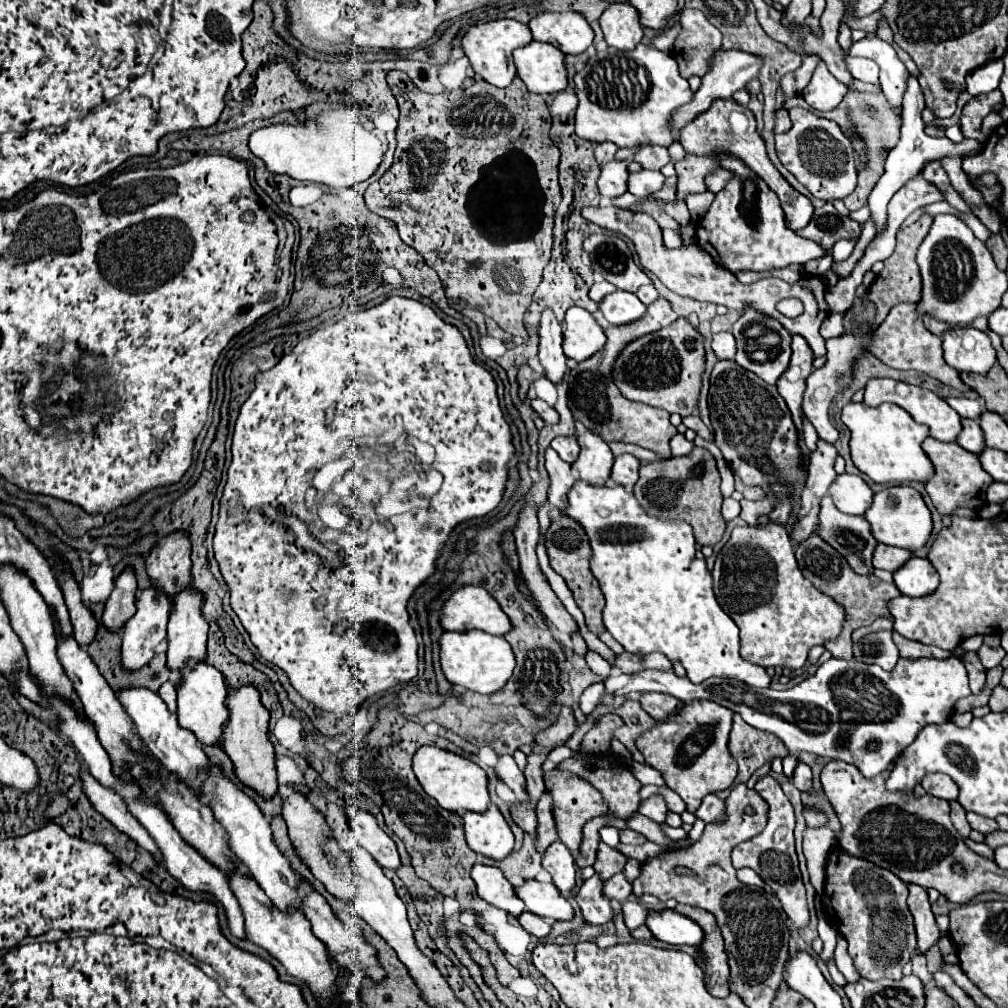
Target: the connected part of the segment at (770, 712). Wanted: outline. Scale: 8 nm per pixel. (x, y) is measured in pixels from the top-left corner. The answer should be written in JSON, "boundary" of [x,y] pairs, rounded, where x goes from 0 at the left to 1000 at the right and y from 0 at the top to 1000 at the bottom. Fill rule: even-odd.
{"boundary":[[[951,652],[941,654],[892,654],[888,666],[876,666],[868,660],[858,660],[848,654],[822,654],[809,670],[801,672],[793,680],[769,686],[751,684],[731,674],[705,672],[689,680],[682,672],[670,670],[670,666],[634,666],[628,670],[606,670],[598,676],[600,688],[594,699],[604,699],[608,691],[624,688],[654,686],[672,691],[678,697],[688,693],[709,695],[737,711],[737,715],[753,725],[771,729],[785,749],[777,755],[777,767],[787,771],[791,761],[789,749],[803,745],[814,751],[834,753],[848,759],[858,771],[876,767],[882,757],[904,737],[910,727],[924,717],[938,717],[943,713],[949,693],[963,689],[961,672]]]}

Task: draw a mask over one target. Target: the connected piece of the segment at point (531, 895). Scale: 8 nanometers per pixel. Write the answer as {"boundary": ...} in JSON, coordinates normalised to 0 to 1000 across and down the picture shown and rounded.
{"boundary":[[[521,874],[517,880],[511,880],[511,886],[519,892],[521,902],[535,910],[547,910],[551,914],[564,914],[568,910],[568,900],[555,888],[549,876]]]}

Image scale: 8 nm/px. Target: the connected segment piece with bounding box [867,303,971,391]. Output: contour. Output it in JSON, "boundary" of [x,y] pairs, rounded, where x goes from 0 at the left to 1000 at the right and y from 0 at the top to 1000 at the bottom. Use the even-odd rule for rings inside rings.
{"boundary":[[[894,301],[888,303],[880,316],[868,326],[866,330],[866,338],[860,342],[860,348],[866,350],[870,356],[874,356],[878,362],[886,364],[886,366],[908,366],[914,370],[920,370],[922,374],[947,384],[951,388],[963,388],[953,376],[951,376],[951,368],[947,368],[945,364],[941,364],[936,358],[936,346],[934,346],[934,338],[930,332],[922,330],[910,311],[908,301]]]}

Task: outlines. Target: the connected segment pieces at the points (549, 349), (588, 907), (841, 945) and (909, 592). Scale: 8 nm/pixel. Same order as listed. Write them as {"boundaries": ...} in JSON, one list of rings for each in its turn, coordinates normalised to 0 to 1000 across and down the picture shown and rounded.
{"boundaries":[[[[541,307],[537,313],[537,324],[535,324],[535,358],[541,368],[541,374],[549,380],[555,380],[555,376],[563,370],[563,354],[559,352],[559,332],[557,322],[551,316],[547,307]]],[[[588,868],[586,872],[582,872],[576,878],[574,886],[570,888],[570,892],[576,900],[578,914],[584,918],[598,918],[598,916],[606,914],[606,910],[608,910],[604,892],[598,892],[598,886],[594,884],[594,880],[598,880],[598,874],[594,872],[594,868]]],[[[834,928],[830,930],[828,957],[830,957],[830,961],[838,967],[840,975],[848,975],[848,973],[854,971],[854,967],[850,965],[850,961],[848,961],[848,957],[846,957],[846,951],[844,951],[842,945],[840,945],[840,934],[838,934],[838,930],[834,930]]],[[[904,553],[896,563],[886,568],[886,576],[894,590],[916,592],[928,586],[928,582],[932,580],[932,570],[928,570],[928,564],[920,555]]]]}

